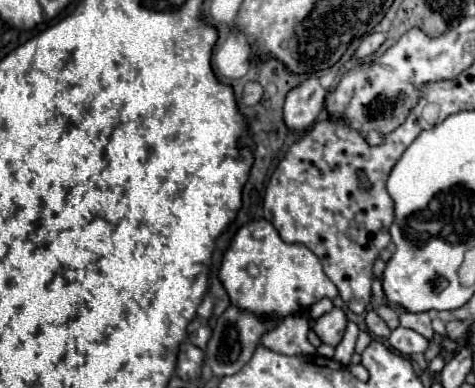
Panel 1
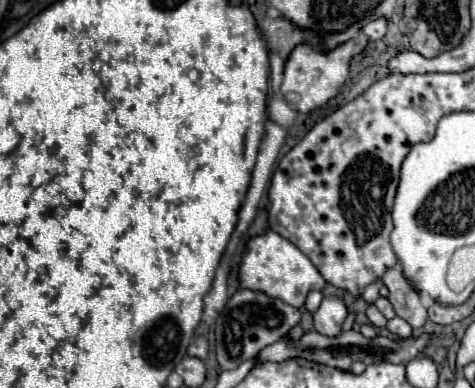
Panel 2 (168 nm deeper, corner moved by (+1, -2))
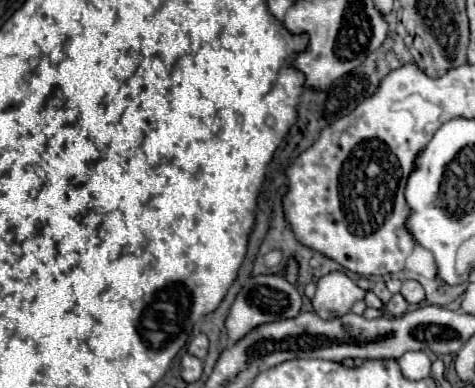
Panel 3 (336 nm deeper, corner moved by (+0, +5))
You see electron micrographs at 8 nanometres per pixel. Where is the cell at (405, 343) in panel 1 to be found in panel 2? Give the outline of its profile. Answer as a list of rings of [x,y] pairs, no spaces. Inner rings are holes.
[[[400,317],[390,319],[386,327],[388,327],[388,331],[390,331],[390,333],[394,333],[394,335],[398,335],[398,337],[402,337],[402,339],[412,337],[412,327],[410,327],[404,319],[400,319]]]

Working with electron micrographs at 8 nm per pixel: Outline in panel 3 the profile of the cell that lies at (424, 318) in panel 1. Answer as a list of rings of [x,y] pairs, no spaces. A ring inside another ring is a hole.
[[[405,280],[401,286],[401,294],[409,304],[421,304],[425,300],[425,290],[417,280]]]

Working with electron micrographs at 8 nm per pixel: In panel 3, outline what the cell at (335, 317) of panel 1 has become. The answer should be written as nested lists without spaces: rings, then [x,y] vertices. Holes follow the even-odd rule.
[[[329,272],[319,278],[311,304],[321,318],[329,320],[347,314],[363,296],[365,290],[361,290],[345,272]]]

